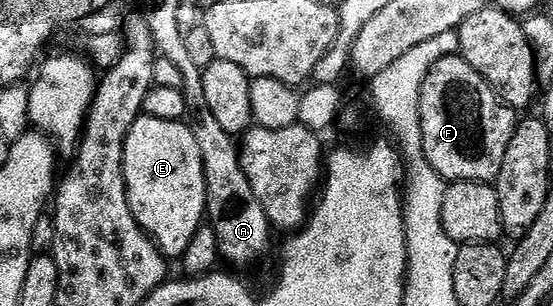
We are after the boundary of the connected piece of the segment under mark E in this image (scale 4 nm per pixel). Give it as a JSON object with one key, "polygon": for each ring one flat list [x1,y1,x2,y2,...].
{"polygon":[[141,115,131,126,125,143,125,185,131,214,139,222,146,236,157,245,166,258,179,258,191,246,191,238,203,227,205,211,205,175,203,174,203,154,195,143,188,123,176,120,163,122,163,118]]}

